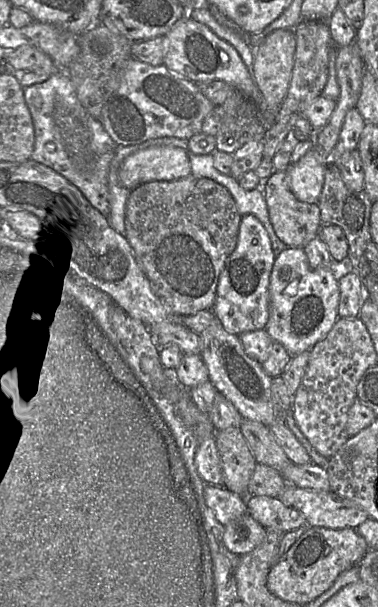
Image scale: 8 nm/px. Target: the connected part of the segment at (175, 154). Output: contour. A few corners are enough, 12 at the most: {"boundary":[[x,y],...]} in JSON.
{"boundary":[[150,146],[130,154],[119,181],[131,190],[191,174],[186,150]]}

